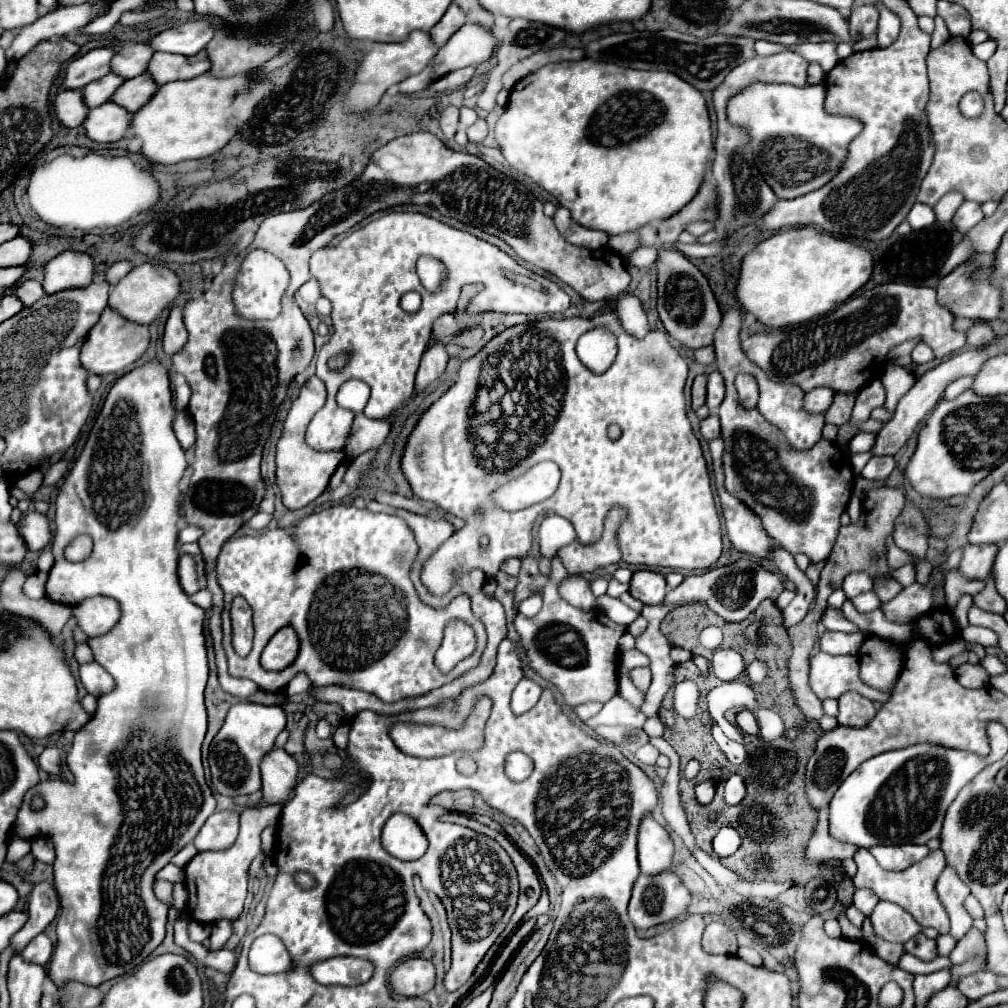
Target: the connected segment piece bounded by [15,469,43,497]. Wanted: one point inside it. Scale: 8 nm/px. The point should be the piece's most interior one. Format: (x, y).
(30, 482)

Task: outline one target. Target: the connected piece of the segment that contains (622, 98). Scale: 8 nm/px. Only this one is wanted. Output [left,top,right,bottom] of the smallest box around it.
[494,59,712,235]

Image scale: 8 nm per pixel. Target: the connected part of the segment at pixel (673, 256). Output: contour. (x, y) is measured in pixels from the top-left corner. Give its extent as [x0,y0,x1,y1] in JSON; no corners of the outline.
[656,247,720,349]

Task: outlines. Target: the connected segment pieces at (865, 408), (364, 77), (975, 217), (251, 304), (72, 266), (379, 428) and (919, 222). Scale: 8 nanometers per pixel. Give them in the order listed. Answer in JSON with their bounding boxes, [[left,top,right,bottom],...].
[[852,379,886,421],[344,31,438,111],[952,201,984,235],[234,249,290,319],[42,251,94,295],[344,413,390,459],[906,203,936,231]]

